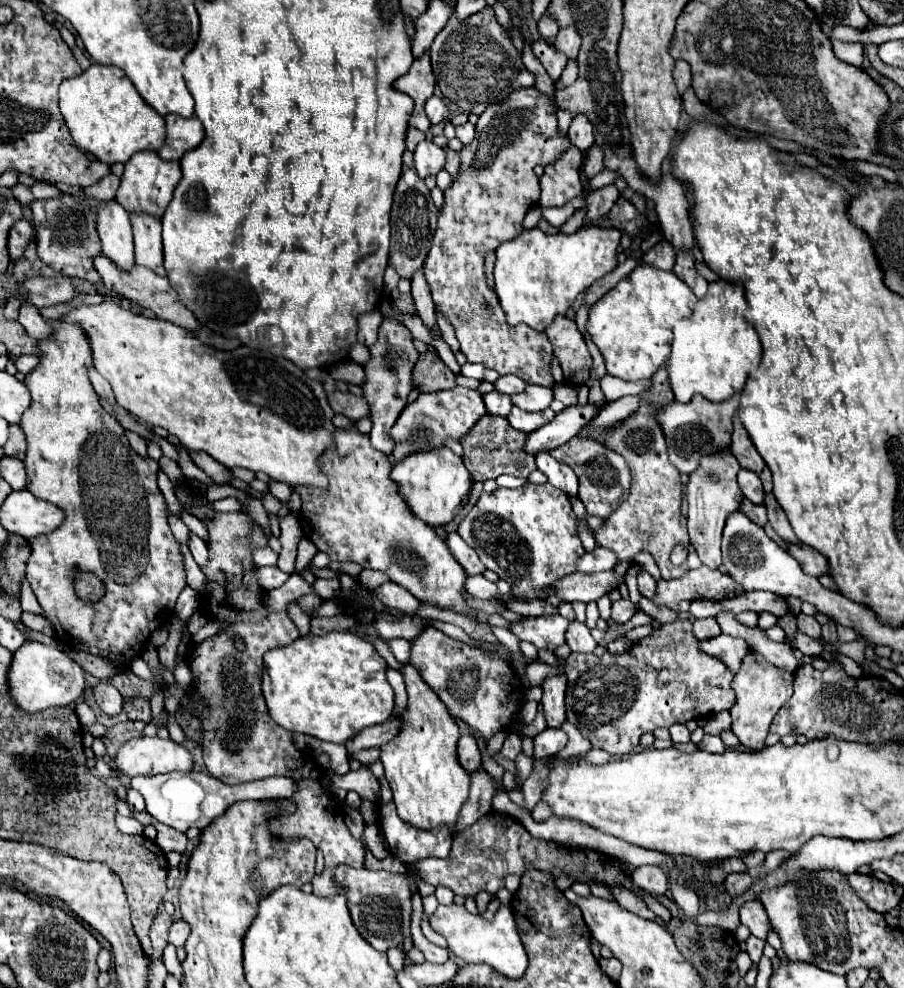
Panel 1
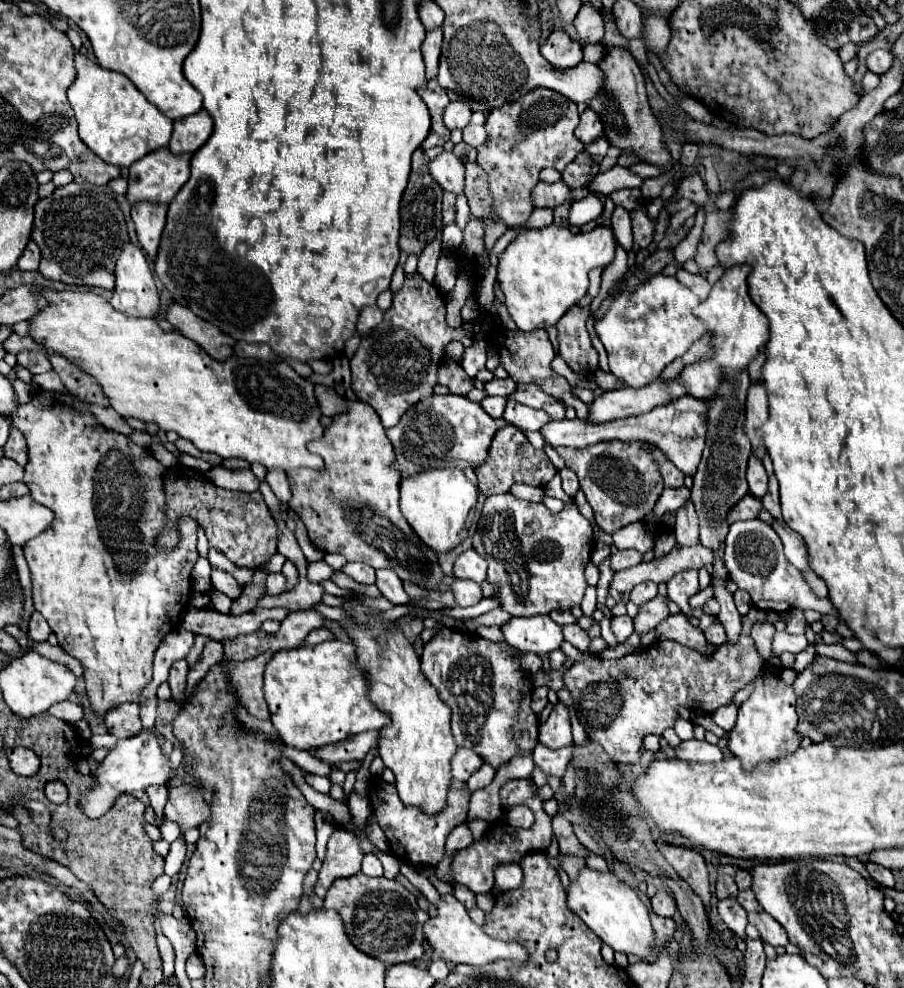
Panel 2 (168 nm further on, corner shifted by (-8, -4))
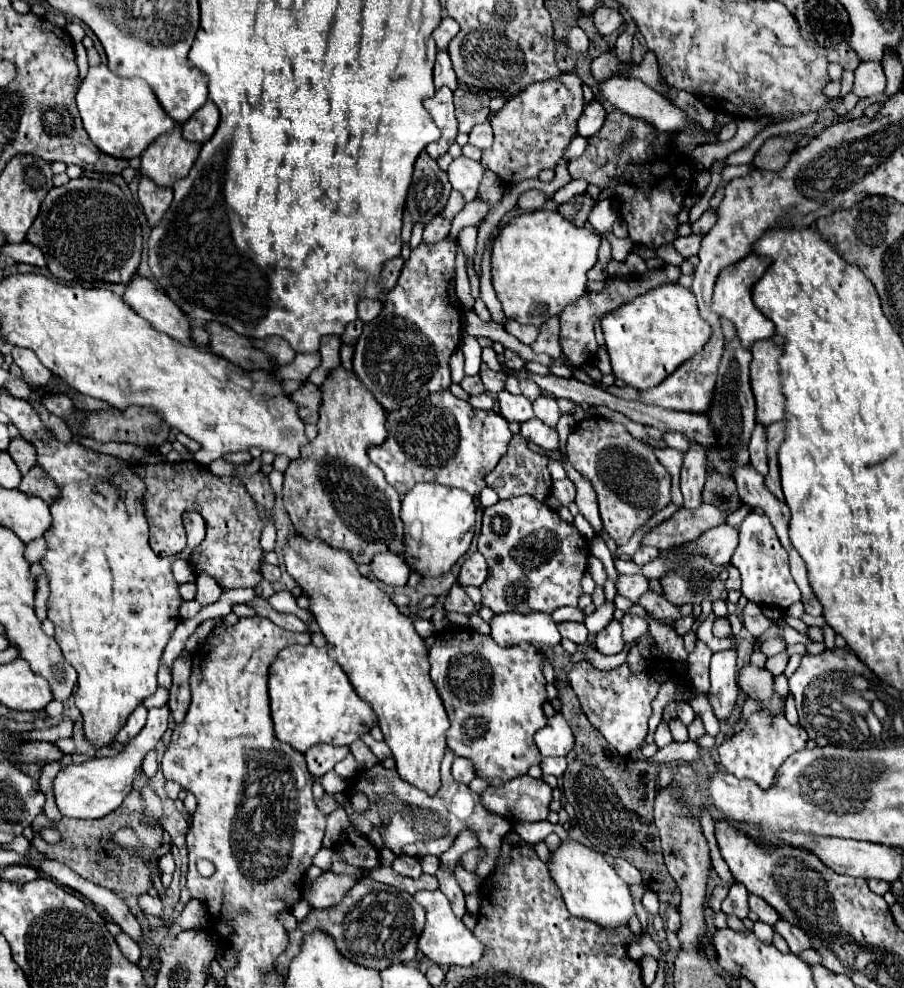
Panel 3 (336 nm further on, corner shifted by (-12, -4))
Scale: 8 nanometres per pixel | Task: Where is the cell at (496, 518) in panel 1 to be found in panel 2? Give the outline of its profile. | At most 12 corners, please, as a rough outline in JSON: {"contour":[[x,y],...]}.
{"contour":[[489,496],[473,536],[511,616],[579,606],[577,506]]}

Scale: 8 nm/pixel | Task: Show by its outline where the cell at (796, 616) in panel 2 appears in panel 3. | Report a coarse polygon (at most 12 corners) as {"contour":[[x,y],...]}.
{"contour":[[789,550],[791,574],[803,592],[803,604],[815,600],[803,558]]}

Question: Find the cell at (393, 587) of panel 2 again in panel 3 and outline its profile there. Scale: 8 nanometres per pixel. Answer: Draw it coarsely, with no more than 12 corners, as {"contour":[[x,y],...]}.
{"contour":[[377,554],[371,572],[383,584],[401,588],[411,568],[395,554]]}

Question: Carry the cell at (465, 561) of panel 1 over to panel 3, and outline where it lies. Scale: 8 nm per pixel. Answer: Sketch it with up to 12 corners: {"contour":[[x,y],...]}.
{"contour":[[475,552],[461,564],[459,582],[481,586],[487,562]]}

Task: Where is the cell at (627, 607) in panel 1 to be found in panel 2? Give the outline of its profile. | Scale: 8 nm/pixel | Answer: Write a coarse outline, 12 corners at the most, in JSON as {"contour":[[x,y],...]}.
{"contour":[[627,614],[611,618],[611,632],[619,644],[633,634]]}

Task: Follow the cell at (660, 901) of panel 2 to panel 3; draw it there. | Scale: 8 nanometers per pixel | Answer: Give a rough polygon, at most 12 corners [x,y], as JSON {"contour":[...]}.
{"contour":[[669,906],[665,910],[665,924],[671,932],[679,930],[679,912]]}

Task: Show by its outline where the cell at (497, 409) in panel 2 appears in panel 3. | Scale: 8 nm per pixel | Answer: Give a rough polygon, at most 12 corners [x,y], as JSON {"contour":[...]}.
{"contour":[[489,394],[469,398],[479,410],[493,410],[495,400]]}

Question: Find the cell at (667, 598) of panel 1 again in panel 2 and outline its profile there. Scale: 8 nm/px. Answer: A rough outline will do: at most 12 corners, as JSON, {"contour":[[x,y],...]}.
{"contour":[[657,596],[633,618],[639,636],[669,616],[667,596]]}

